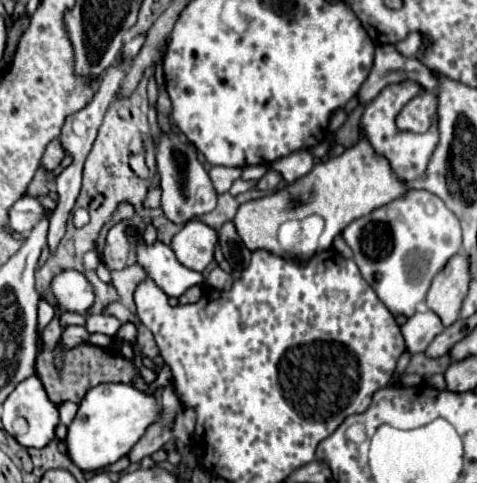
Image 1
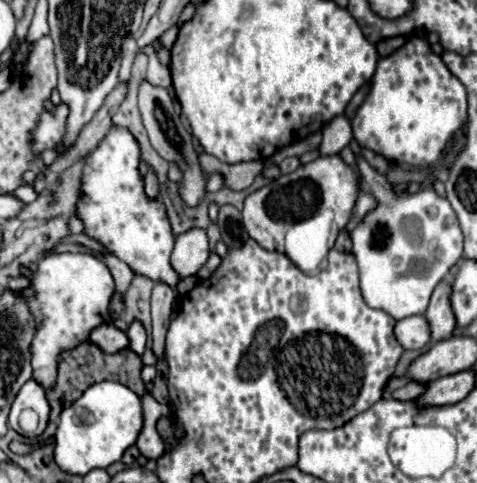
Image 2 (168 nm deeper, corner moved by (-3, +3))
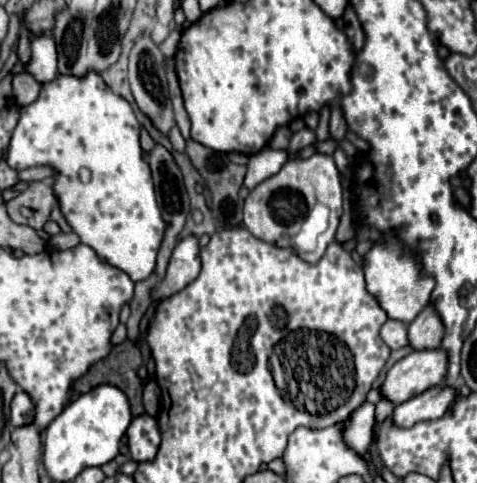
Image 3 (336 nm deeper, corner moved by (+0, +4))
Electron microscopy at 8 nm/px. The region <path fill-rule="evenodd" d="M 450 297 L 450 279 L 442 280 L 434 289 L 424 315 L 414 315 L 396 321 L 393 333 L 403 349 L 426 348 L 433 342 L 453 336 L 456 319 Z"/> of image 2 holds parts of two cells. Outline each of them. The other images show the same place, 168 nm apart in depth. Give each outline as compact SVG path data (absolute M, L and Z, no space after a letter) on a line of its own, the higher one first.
M450 279L442 280L434 289L426 313L424 313L431 330L432 343L450 339L453 336L456 319L454 318L454 312L452 312L450 297Z
M414 315L396 321L394 336L405 350L417 350L431 345L431 330L425 315Z

